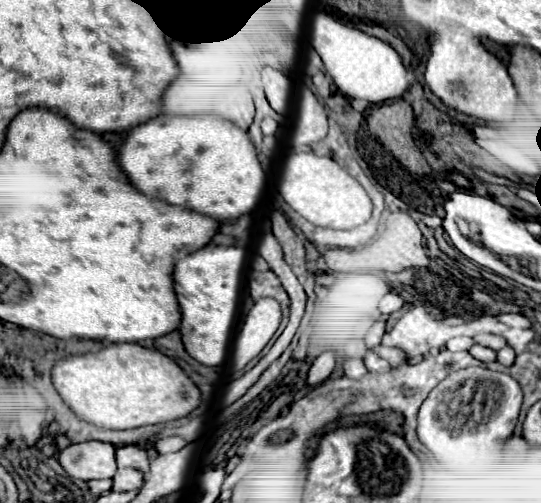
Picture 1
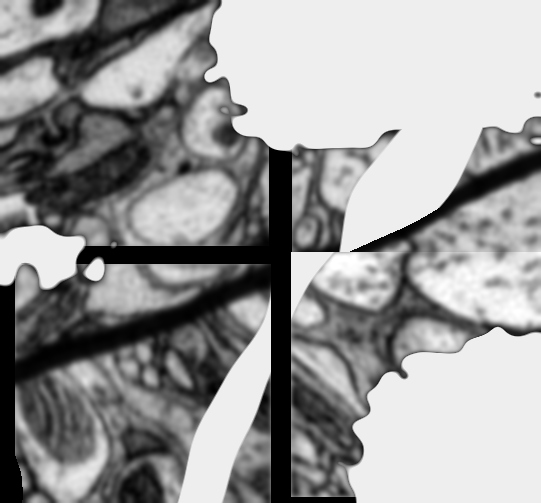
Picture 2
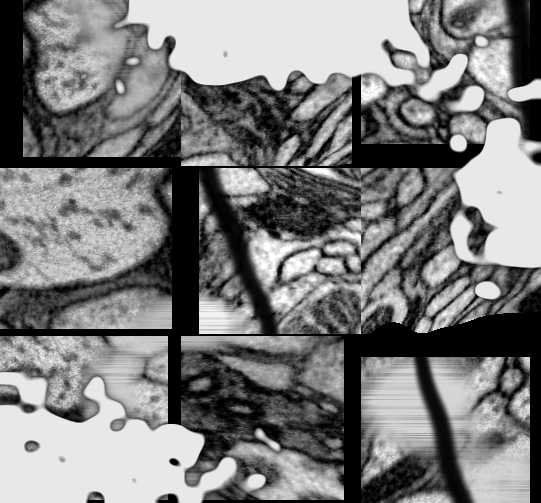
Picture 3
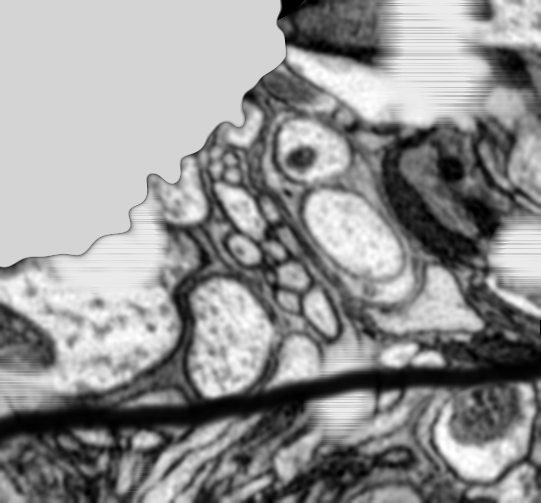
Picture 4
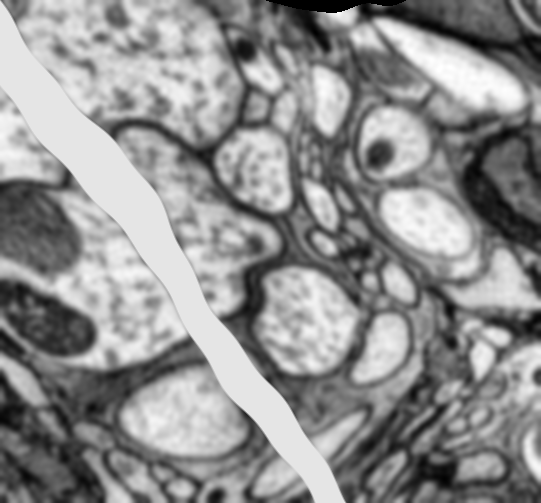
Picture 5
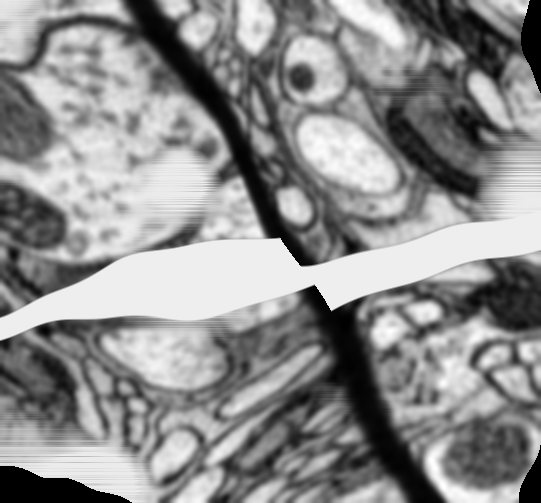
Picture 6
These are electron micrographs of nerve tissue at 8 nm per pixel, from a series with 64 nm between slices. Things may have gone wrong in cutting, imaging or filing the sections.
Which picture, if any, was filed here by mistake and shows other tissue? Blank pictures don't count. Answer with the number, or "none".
none

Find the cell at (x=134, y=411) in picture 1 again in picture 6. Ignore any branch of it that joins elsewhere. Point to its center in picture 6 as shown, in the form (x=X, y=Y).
(x=173, y=357)

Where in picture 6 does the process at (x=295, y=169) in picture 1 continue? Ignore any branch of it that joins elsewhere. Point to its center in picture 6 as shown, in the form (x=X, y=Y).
(x=343, y=151)

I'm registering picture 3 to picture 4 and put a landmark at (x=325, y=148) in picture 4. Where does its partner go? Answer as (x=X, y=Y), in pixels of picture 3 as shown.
(x=492, y=0)

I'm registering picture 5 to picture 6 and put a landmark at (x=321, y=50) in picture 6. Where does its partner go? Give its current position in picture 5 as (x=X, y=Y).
(x=407, y=118)

